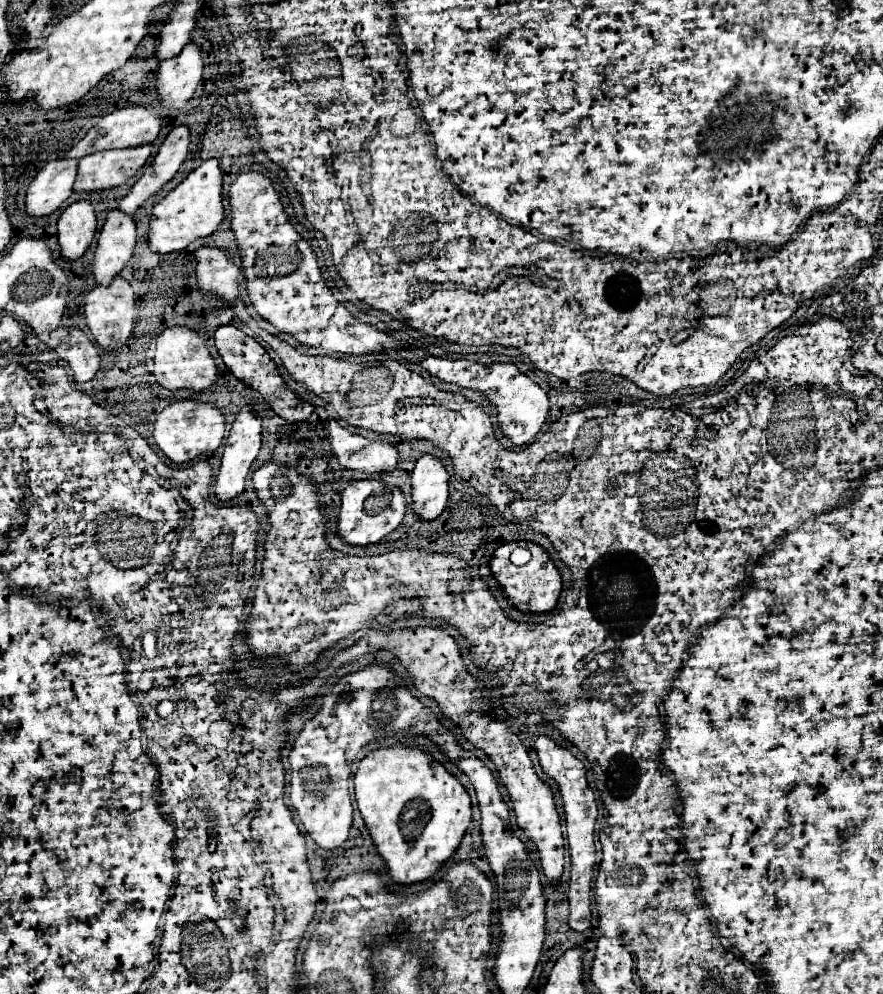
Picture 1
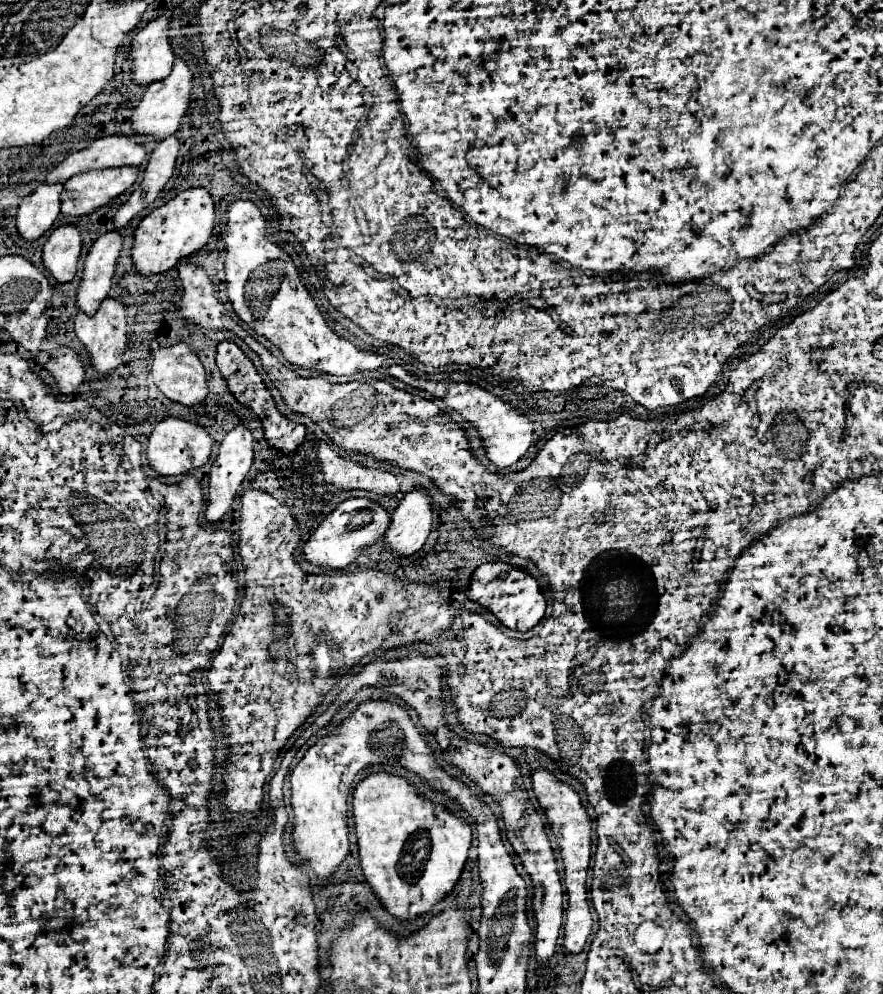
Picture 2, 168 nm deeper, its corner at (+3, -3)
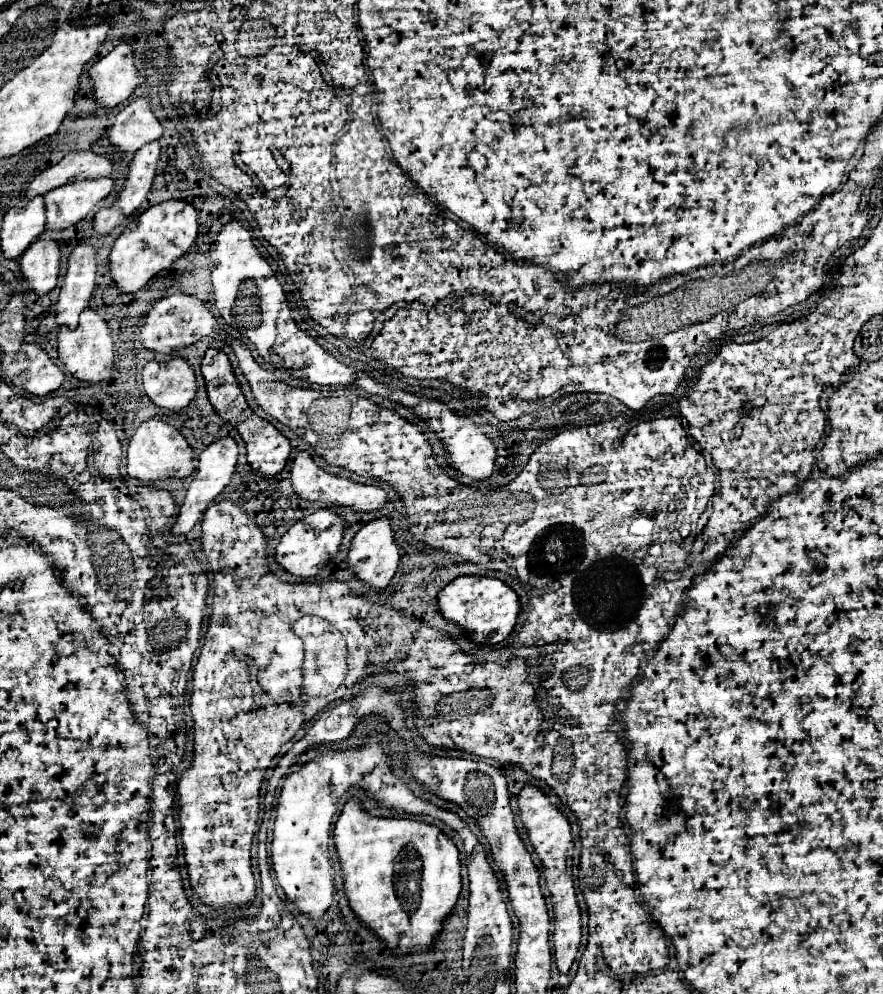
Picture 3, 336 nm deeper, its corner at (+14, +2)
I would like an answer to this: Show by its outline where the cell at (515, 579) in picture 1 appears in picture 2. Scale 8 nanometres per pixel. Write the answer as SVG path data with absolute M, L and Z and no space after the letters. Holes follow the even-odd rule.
M485 563L477 567L467 587L467 599L491 611L505 627L517 631L533 629L545 615L545 599L537 581L525 571L515 569L507 563Z

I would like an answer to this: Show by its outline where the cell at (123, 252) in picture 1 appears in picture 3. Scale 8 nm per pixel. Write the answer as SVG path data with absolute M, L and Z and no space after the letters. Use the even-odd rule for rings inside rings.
M80 244L68 258L68 274L56 304L56 322L74 328L80 312L88 306L96 288L96 250L90 244Z

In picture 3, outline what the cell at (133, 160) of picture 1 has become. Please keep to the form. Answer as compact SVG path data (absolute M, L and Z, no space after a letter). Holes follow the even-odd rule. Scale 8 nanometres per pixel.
M94 178L64 184L60 188L50 190L44 196L46 228L60 230L80 222L102 198L106 198L112 192L112 188L114 188L112 178Z

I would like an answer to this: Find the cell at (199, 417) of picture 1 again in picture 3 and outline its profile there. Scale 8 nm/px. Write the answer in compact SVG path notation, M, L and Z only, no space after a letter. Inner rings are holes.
M152 418L148 422L142 422L138 426L138 430L134 432L134 436L130 438L126 460L128 460L128 464L126 464L128 476L154 482L154 480L164 480L164 478L190 476L194 472L196 454L180 430L176 430L174 426L170 426L158 418Z

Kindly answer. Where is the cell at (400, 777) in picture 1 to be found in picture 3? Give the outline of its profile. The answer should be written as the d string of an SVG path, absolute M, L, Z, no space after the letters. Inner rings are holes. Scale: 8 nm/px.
M348 798L334 828L336 850L340 856L346 896L354 914L384 940L396 954L408 954L414 948L430 948L442 928L446 914L456 906L460 894L460 854L456 844L438 826L412 818L380 818L364 810L358 798Z

